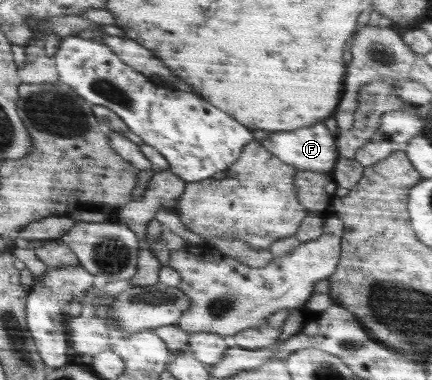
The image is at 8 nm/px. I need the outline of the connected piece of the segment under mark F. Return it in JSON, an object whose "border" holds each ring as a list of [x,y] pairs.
{"border":[[[325,123],[289,133],[270,133],[262,146],[297,170],[330,173],[338,161],[336,138]]]}

